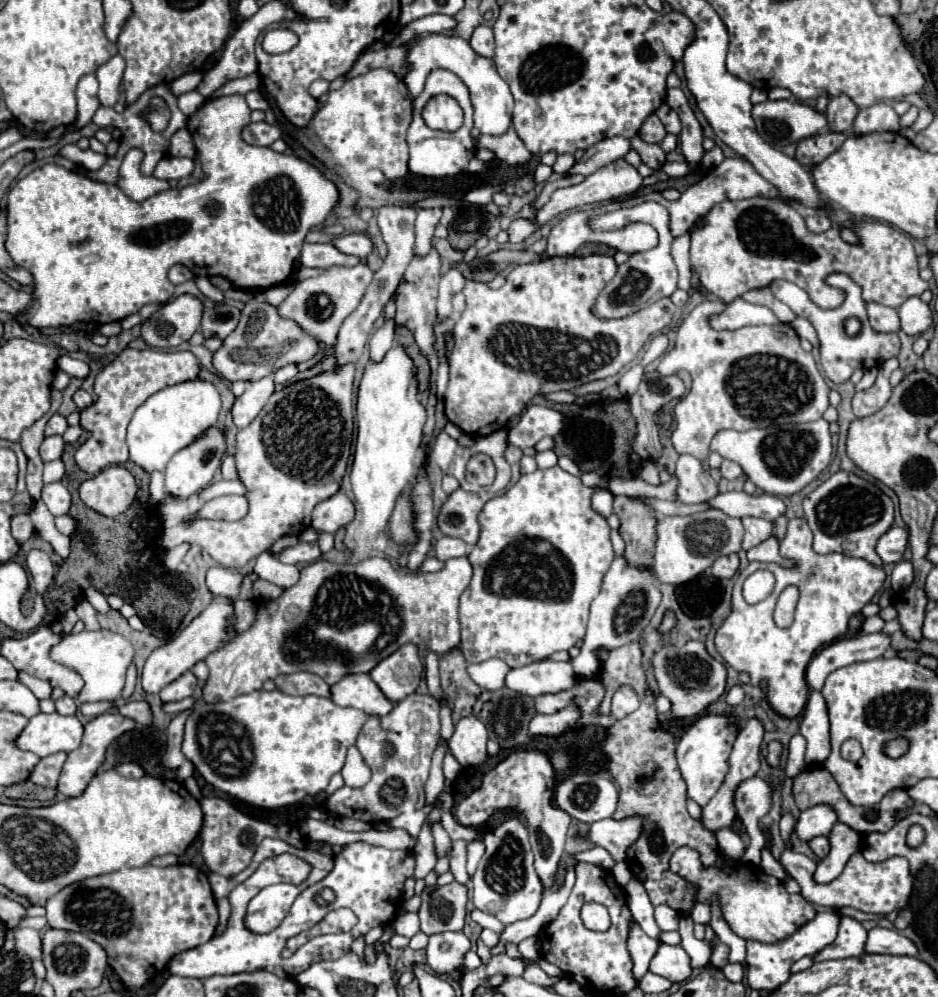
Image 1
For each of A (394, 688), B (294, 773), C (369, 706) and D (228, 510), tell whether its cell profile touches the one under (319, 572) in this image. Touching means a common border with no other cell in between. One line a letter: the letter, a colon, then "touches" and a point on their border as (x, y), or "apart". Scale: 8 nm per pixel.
A: touches (395, 651)
B: touches (228, 699)
C: touches (348, 675)
D: apart

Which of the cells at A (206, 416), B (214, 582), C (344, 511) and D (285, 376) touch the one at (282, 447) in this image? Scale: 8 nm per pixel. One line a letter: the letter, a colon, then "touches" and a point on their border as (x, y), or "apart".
A: apart
B: touches (227, 567)
C: touches (319, 503)
D: touches (286, 384)

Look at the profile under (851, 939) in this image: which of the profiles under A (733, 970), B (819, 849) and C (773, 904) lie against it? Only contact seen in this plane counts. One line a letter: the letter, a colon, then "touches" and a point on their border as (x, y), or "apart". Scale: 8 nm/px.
A: apart
B: apart
C: apart

